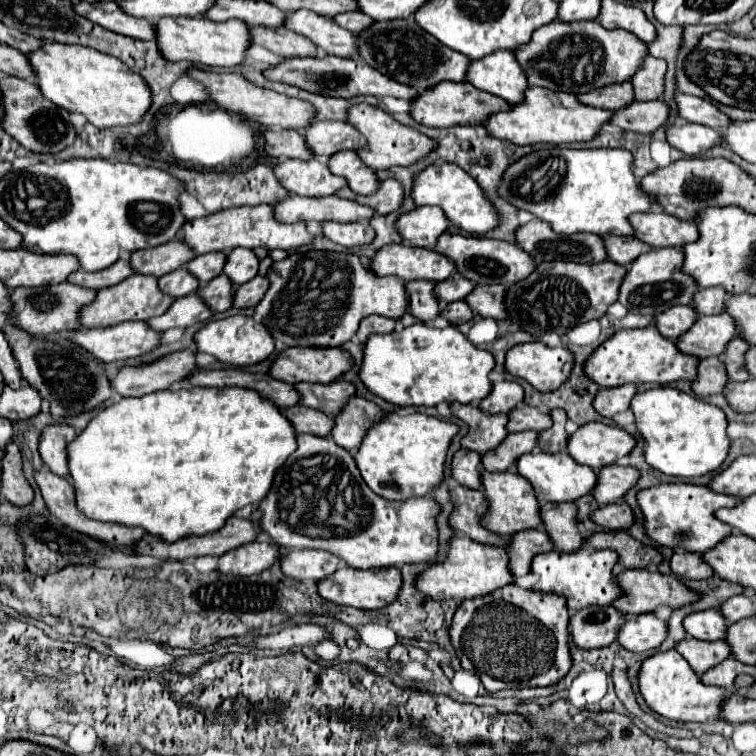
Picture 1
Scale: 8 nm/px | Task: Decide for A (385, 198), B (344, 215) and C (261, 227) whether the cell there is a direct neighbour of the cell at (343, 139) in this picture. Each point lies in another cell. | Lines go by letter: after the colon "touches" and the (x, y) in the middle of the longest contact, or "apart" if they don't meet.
A: apart
B: apart
C: apart

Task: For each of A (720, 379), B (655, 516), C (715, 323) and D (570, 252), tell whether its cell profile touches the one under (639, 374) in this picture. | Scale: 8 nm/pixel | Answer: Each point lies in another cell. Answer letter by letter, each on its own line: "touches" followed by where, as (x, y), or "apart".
A: touches (697, 370)
B: apart
C: touches (684, 351)
D: apart

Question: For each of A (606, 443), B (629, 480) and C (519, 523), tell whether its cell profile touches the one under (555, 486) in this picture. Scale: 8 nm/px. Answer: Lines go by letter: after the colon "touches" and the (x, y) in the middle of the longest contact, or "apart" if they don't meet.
A: touches (581, 463)
B: touches (596, 483)
C: touches (529, 483)

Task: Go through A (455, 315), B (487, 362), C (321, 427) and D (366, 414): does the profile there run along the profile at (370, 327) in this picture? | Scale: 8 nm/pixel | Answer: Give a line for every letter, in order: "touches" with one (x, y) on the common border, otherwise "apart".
A: apart
B: touches (377, 333)
C: apart
D: apart

